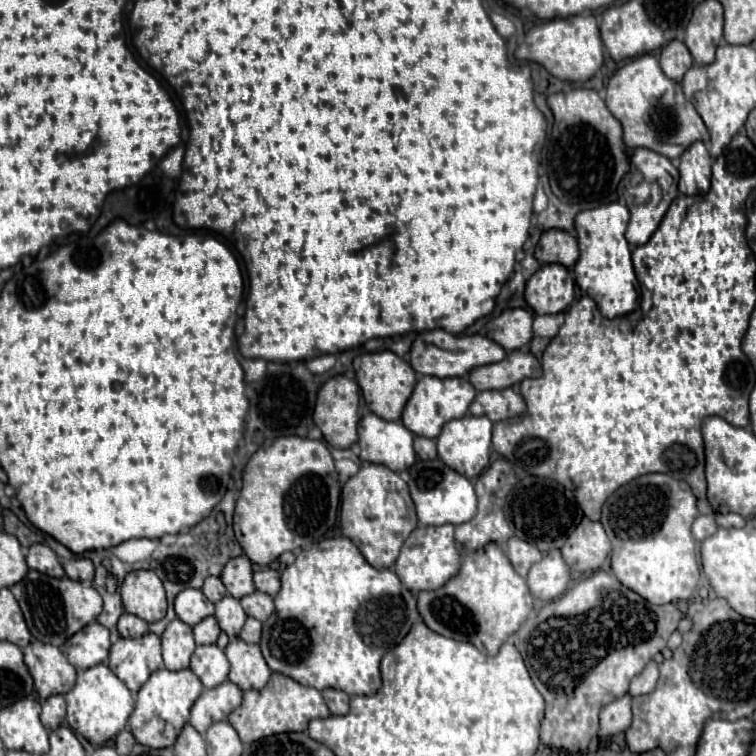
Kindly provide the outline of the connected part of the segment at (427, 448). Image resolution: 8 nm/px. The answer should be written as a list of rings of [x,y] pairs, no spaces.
[[[415,437],[415,453],[423,457],[437,457],[437,443],[429,437]]]

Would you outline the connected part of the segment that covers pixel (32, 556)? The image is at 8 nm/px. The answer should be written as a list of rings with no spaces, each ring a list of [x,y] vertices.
[[[35,543],[29,547],[27,565],[29,565],[29,569],[35,569],[39,573],[47,573],[49,577],[63,577],[65,575],[55,551],[43,543]]]

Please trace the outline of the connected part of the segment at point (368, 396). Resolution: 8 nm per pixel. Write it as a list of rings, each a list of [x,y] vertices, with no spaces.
[[[393,351],[363,353],[353,361],[353,367],[357,373],[357,383],[363,391],[365,405],[375,415],[379,415],[387,421],[399,421],[403,407],[405,407],[407,399],[411,397],[413,387],[417,383],[417,373],[413,371],[413,367],[407,361],[403,361],[399,355],[395,355]]]

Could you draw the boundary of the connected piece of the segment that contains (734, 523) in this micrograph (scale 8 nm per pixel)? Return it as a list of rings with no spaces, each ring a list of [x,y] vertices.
[[[731,513],[729,517],[717,517],[717,525],[719,527],[743,527],[745,525],[745,519],[741,517],[741,515],[735,515],[735,513]]]

